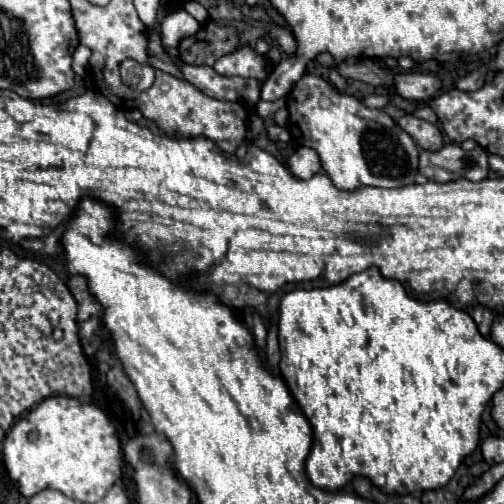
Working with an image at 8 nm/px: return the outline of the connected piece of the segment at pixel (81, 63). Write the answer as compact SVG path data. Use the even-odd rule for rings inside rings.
M78 45L74 51L74 61L72 61L72 69L76 75L86 75L86 67L88 67L88 57L90 51L84 45Z

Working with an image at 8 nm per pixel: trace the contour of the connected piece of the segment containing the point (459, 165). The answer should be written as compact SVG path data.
M448 143L440 151L420 151L420 175L446 183L452 179L482 181L488 175L488 153L482 147L464 151L458 143Z

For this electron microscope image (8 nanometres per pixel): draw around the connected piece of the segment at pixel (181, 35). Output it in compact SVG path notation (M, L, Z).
M186 9L172 11L162 19L162 43L164 47L178 47L182 39L196 35L198 29L200 23Z

